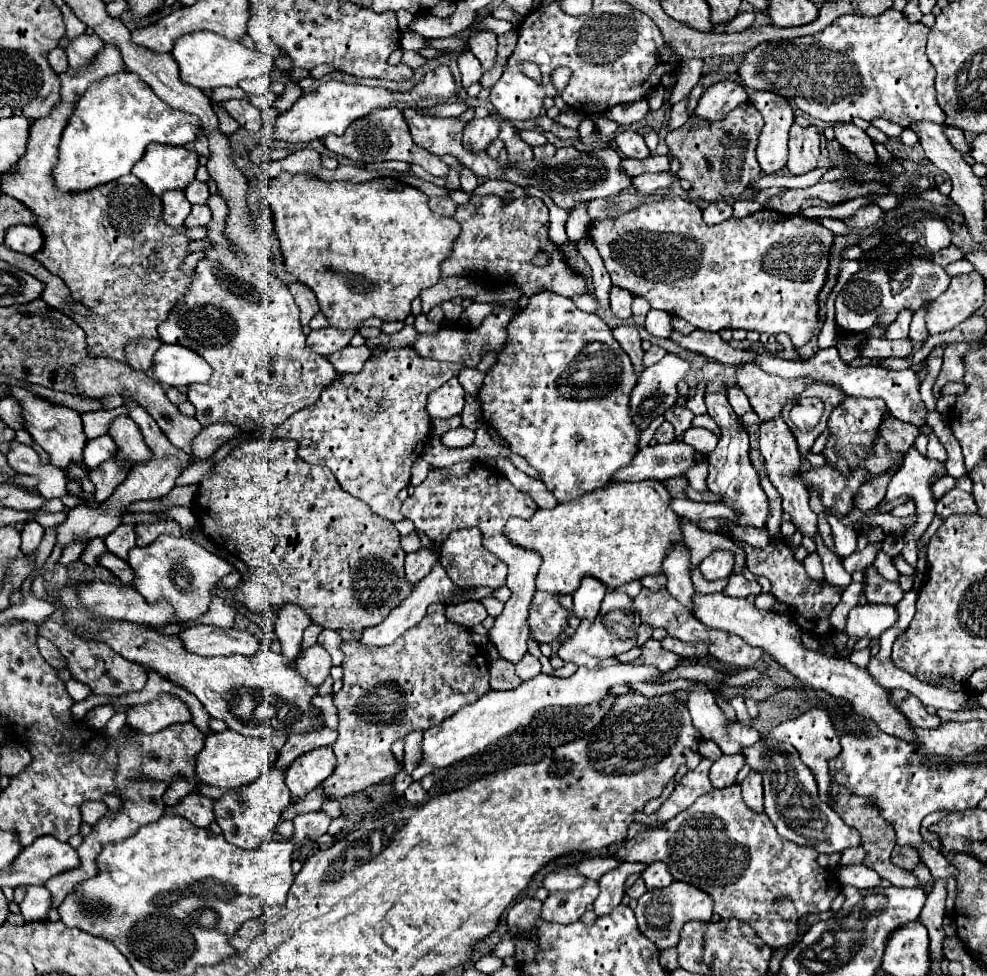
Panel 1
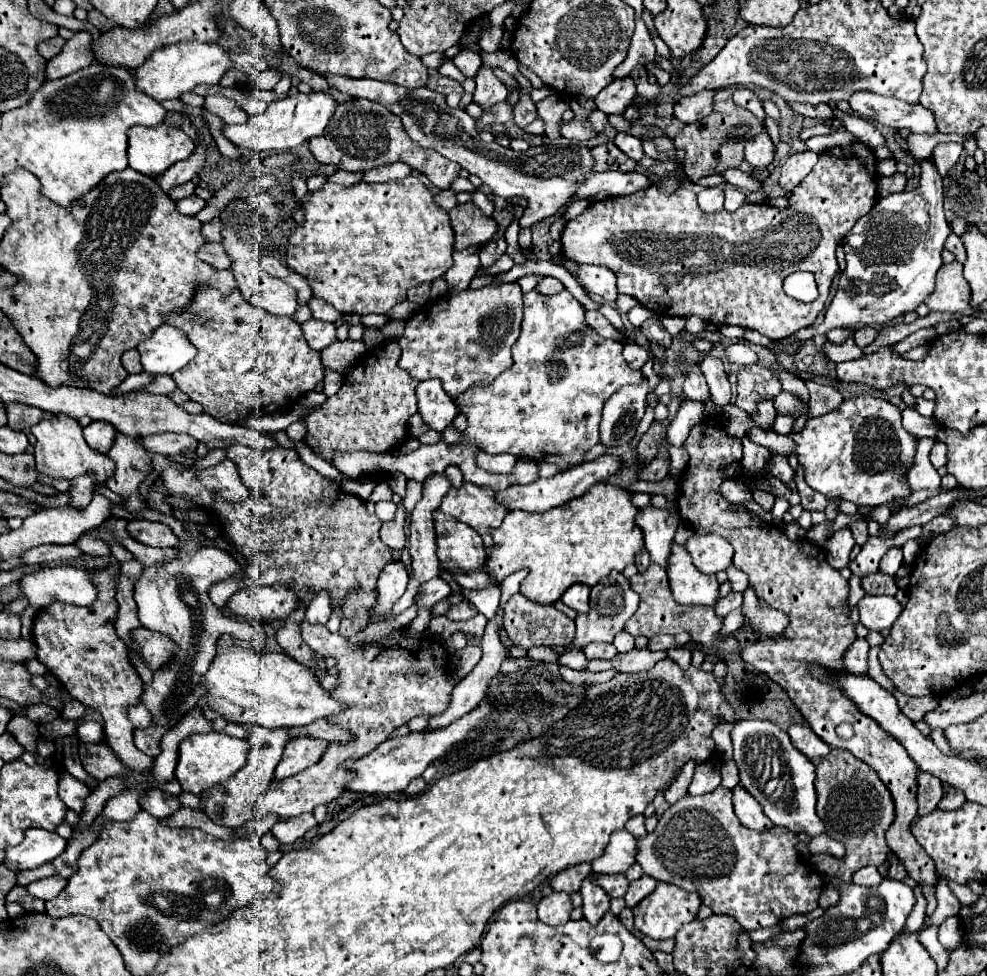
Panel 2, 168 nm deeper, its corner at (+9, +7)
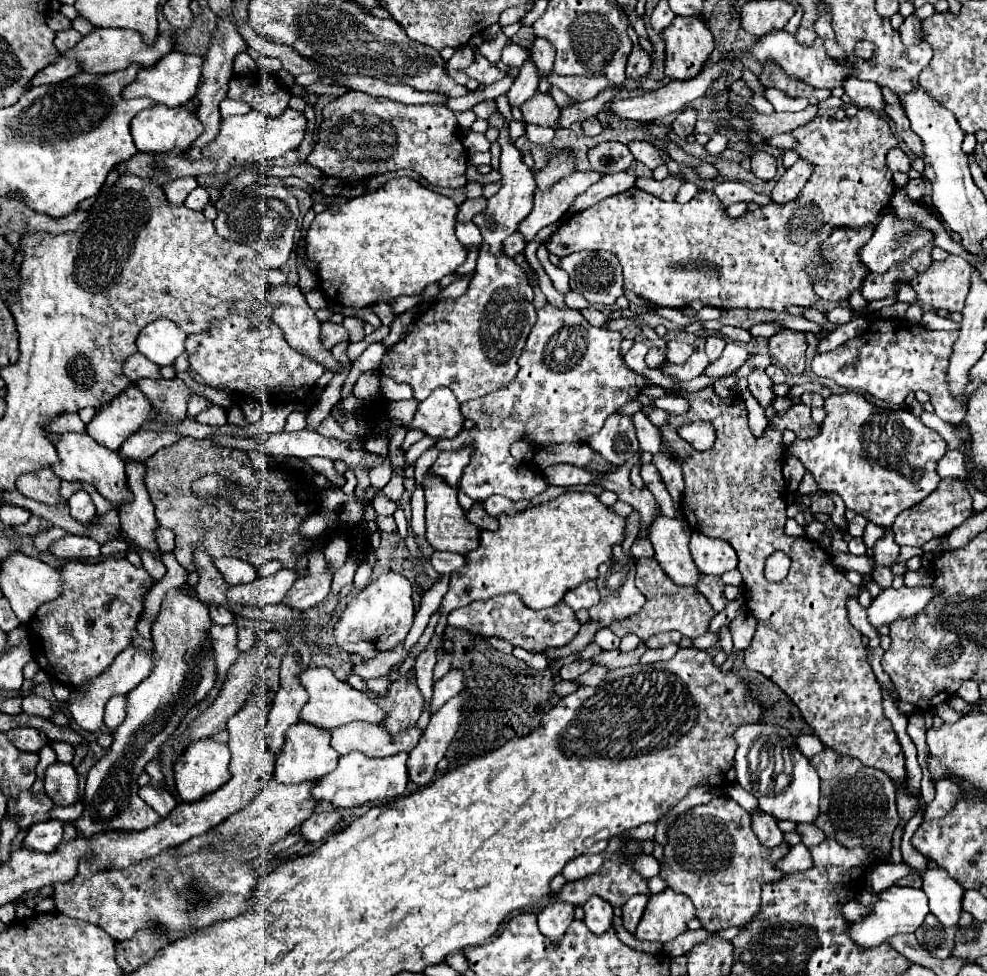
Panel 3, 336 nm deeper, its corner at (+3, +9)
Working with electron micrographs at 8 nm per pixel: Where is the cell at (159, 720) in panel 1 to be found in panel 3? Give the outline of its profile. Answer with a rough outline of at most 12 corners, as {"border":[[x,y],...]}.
{"border":[[111,697],[103,725],[115,731],[125,715],[125,697]]}

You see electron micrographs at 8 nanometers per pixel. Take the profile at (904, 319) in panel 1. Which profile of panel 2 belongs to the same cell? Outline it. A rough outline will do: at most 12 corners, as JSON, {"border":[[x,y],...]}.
{"border":[[835,329],[827,337],[833,345],[845,343],[853,329]]}

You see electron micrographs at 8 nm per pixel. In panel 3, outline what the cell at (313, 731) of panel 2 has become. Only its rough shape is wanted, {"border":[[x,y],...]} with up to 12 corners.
{"border":[[361,721],[331,729],[333,749],[389,757],[415,749],[423,731],[391,735]]}

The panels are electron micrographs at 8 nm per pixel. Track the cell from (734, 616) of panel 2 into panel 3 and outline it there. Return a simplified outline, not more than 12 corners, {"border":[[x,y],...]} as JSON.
{"border":[[707,632],[693,640],[706,650],[718,642],[718,633]]}

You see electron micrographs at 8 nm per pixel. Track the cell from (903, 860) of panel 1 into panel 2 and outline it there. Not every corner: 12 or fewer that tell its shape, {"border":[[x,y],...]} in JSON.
{"border":[[889,853],[887,877],[903,881],[907,877],[903,863]]}

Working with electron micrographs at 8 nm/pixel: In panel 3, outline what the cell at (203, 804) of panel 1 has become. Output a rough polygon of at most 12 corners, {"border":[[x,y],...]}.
{"border":[[153,785],[139,789],[139,797],[161,817],[177,805],[173,795]]}

